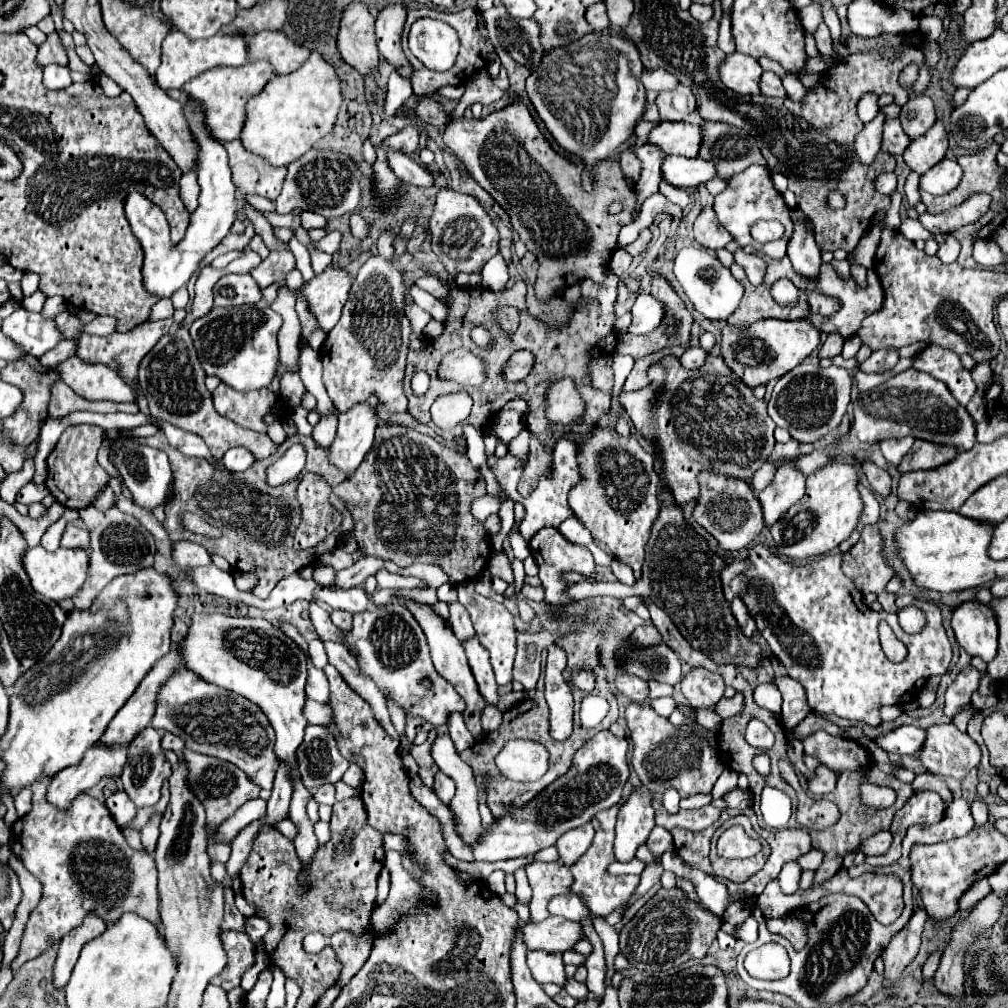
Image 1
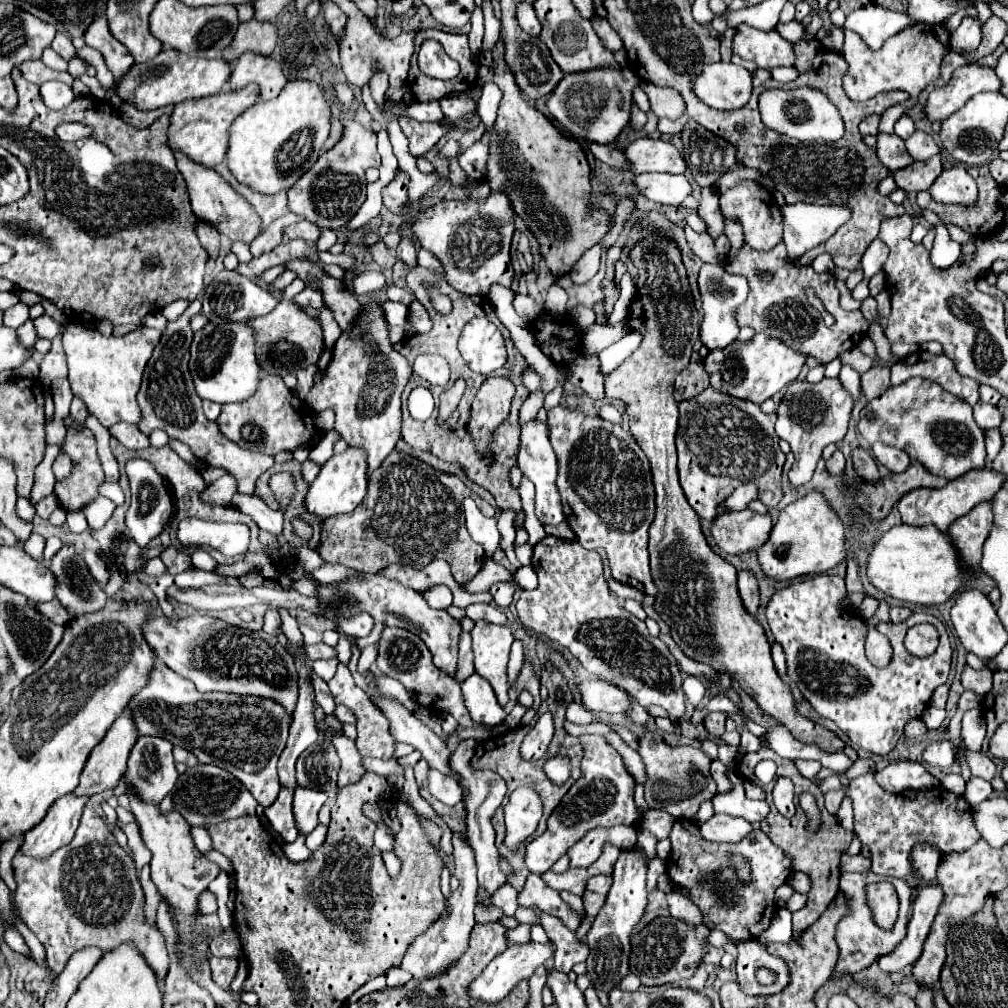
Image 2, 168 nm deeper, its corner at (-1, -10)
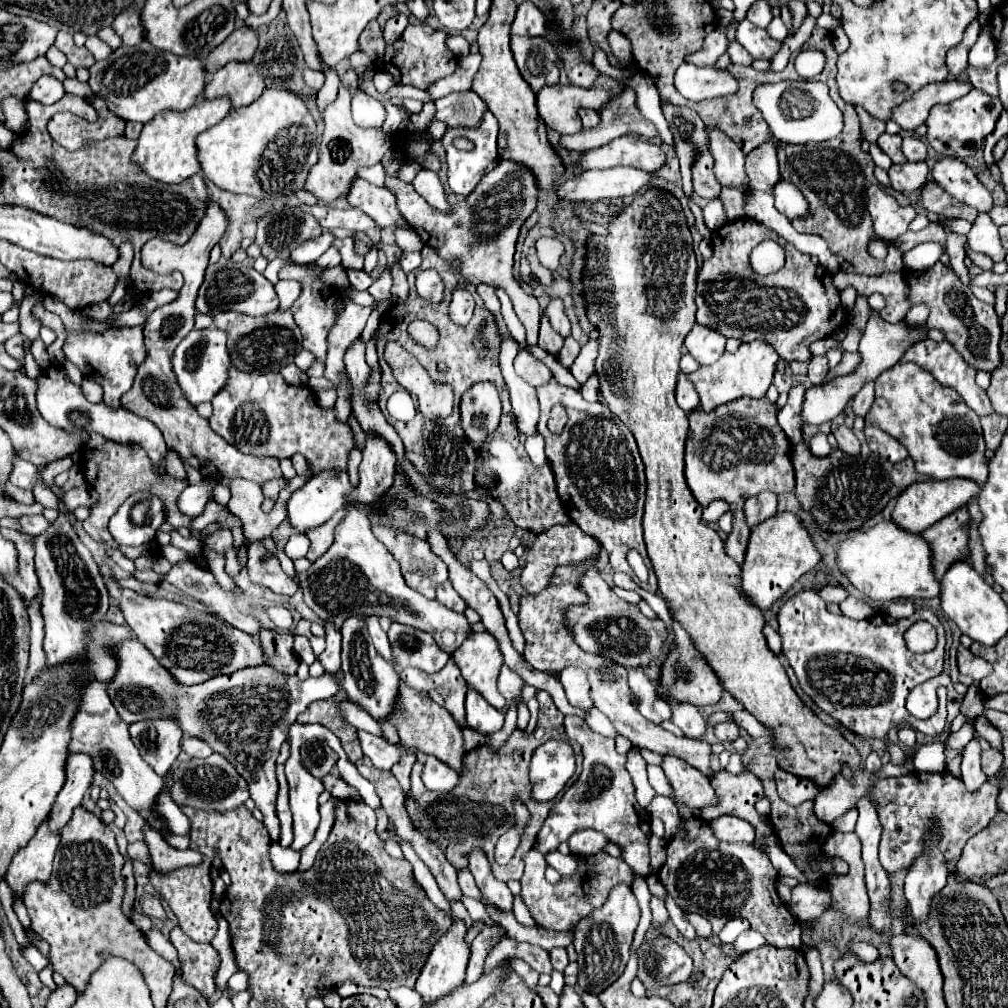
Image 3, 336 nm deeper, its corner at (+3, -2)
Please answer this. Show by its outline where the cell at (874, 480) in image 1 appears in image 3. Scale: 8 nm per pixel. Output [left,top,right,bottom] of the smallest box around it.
[833,427,861,457]

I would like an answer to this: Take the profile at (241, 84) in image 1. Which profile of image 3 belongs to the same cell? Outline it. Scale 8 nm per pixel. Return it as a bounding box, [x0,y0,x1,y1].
[133,99,231,183]

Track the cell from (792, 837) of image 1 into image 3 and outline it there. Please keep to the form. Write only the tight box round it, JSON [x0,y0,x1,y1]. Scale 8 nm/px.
[659,819,801,949]

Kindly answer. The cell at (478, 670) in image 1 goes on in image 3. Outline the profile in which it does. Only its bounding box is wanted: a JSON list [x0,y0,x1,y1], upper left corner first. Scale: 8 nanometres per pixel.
[465,691,503,735]

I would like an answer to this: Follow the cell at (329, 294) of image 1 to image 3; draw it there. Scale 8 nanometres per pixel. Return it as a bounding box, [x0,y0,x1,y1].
[213,309,303,373]

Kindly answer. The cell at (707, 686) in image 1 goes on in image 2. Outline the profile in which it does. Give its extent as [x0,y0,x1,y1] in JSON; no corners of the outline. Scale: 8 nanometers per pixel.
[705,713,727,739]

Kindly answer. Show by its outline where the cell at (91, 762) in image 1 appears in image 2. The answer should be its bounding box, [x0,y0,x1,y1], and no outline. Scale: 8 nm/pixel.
[21,793,89,861]

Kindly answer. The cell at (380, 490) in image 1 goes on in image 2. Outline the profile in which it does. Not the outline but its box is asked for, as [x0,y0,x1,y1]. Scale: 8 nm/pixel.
[317,449,485,585]

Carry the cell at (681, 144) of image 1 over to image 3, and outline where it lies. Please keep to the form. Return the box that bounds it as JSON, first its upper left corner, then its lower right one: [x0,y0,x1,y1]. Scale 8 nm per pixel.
[583,135,667,171]

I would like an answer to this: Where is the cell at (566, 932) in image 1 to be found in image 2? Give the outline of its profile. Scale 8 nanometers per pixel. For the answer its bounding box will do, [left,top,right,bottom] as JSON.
[467,943,555,1005]

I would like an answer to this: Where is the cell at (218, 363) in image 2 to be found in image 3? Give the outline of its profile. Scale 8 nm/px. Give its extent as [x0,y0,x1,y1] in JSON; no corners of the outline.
[173,327,231,405]

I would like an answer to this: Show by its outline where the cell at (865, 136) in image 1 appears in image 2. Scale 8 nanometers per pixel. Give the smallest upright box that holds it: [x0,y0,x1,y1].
[841,23,949,133]

